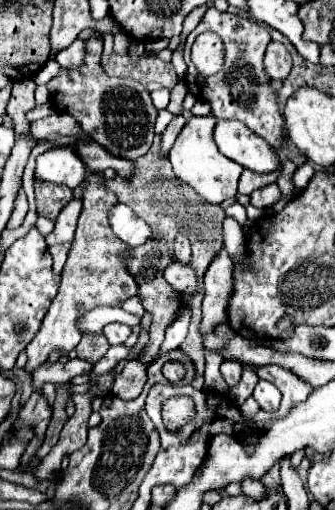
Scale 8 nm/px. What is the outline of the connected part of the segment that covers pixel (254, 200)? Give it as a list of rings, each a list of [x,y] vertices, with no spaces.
[[[271,183],[271,185],[261,187],[261,189],[251,193],[251,205],[259,207],[259,209],[265,209],[265,207],[271,207],[279,197],[281,197],[281,193],[279,193],[277,183]]]

